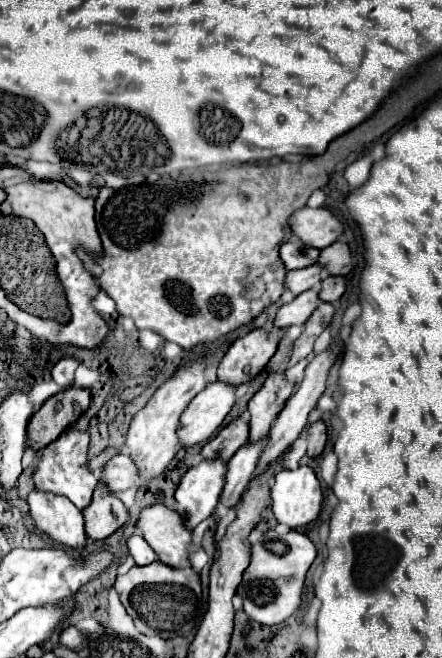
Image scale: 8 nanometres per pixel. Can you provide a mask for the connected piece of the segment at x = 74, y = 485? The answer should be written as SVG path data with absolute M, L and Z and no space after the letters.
M68 427L56 441L46 445L42 451L40 463L32 475L34 479L34 489L44 491L44 493L54 493L54 495L64 495L68 497L80 511L86 509L92 501L92 493L96 489L96 477L88 469L88 443L90 435L86 431L78 431L74 427Z

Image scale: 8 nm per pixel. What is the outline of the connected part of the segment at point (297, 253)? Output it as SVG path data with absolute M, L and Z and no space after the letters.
M290 239L280 247L280 257L284 261L284 267L290 269L304 269L316 263L320 251L314 247L306 247L304 243L298 243L298 239Z

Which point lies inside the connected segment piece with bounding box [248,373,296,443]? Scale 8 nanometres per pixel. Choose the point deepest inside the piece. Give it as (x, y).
(268, 402)

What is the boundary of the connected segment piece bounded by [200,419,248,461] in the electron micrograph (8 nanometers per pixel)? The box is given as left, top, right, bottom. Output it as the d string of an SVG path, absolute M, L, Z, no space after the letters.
M236 419L230 425L226 425L214 439L210 439L202 447L200 455L204 459L228 461L246 443L248 443L248 425L242 419Z

